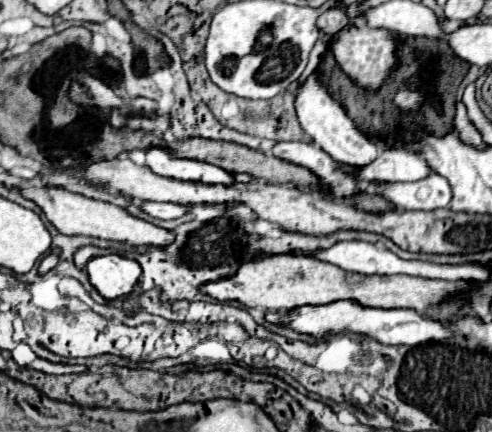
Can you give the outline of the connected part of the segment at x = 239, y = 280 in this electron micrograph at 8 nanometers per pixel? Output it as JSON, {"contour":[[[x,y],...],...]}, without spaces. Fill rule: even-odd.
{"contour":[[[272,255],[270,259],[242,263],[238,273],[230,279],[206,283],[202,293],[218,301],[240,301],[246,307],[262,307],[268,311],[290,311],[302,305],[330,305],[334,301],[350,299],[362,307],[372,309],[414,309],[422,313],[430,303],[440,303],[450,293],[468,289],[472,281],[436,281],[410,275],[360,275],[348,273],[336,265],[318,261],[314,257]]]}

